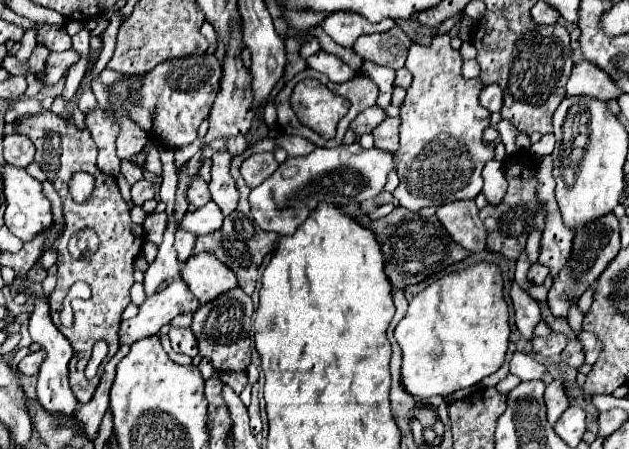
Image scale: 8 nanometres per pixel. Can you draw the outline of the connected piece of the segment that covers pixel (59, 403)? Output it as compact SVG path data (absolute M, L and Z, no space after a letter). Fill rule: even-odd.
M45 299L37 301L35 305L35 311L29 319L29 333L31 333L31 339L35 343L39 343L45 351L47 351L47 357L41 365L41 371L39 371L39 383L37 383L37 395L43 403L43 407L53 415L53 417L71 417L77 407L79 407L79 401L77 397L73 395L71 387L69 387L69 371L67 371L67 363L71 361L73 357L73 347L71 343L59 333L59 329L53 325L51 317L49 317L49 305Z

